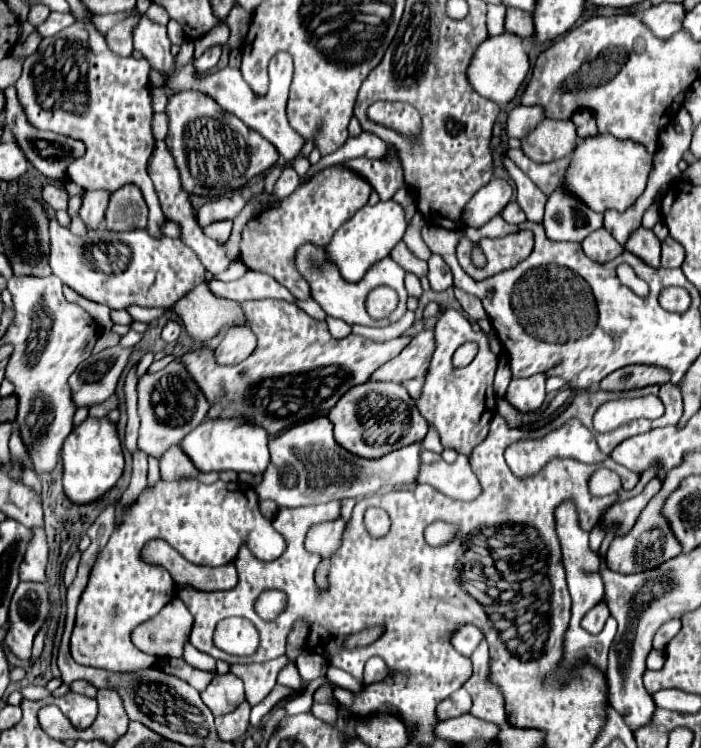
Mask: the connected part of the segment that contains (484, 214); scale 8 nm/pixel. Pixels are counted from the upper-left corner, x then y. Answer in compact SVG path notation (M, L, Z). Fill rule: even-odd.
M492 179L466 205L466 211L464 211L466 225L482 227L492 217L502 213L502 209L508 205L510 199L512 199L512 187L504 179Z

